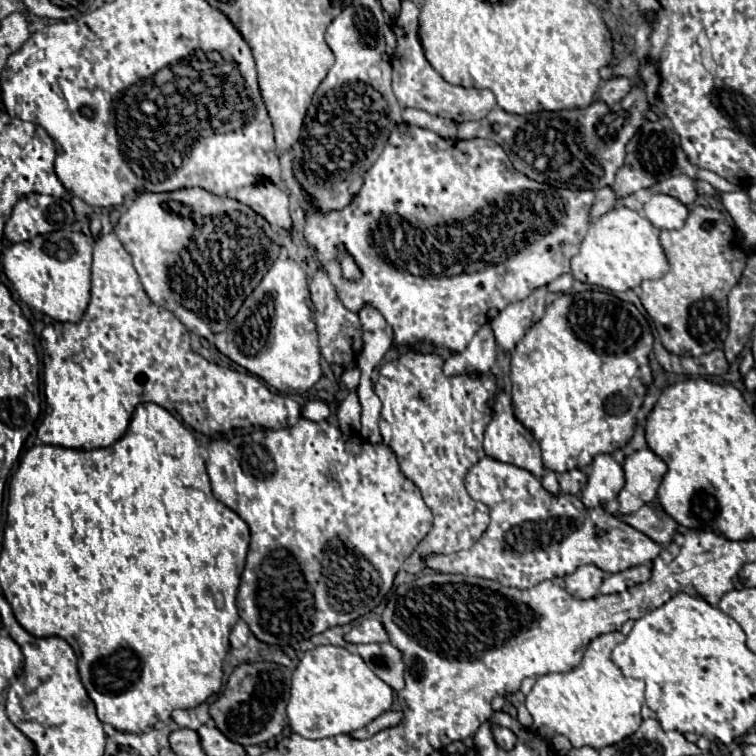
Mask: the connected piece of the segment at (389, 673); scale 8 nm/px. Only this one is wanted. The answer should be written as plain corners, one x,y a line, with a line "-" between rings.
357,644
359,656
365,660
365,664
383,680
387,682
395,692
405,686
403,682
403,656
401,652
389,644

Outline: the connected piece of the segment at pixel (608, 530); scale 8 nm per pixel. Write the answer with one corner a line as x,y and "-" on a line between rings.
489,456
481,458
475,466
469,468
469,472
465,476
465,488
473,500
489,506
491,522
489,522
487,530
483,532
483,536
469,550
453,552
447,556
429,554
423,558
425,566
429,566
431,570
441,572
441,574
479,576
479,578
501,582
503,586
531,588
543,580
563,578
567,574
573,574
579,566
585,566
585,564
593,564
607,574
623,572
637,564
651,564
661,552
661,546
657,542
653,542
639,530
625,524
619,516
613,516
611,512
607,512
605,506
597,506
597,508
589,510
587,506
583,506
583,502
577,494
561,494
561,492
549,494
541,486
541,480
535,478
531,472
517,468
513,464
503,464

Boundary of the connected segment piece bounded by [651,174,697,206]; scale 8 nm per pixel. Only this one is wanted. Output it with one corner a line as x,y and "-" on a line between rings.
681,174
681,176
673,176
665,182
659,182
657,186
651,188
653,192
663,192
663,194
669,194
677,200
681,200
685,206
693,204
697,200
697,184
695,180
691,180
689,176

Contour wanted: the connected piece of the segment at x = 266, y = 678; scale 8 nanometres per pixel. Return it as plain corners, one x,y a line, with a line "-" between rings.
243,662
231,672
225,690
209,706
209,714
231,742
241,746
263,744
279,736
287,726
285,706
289,702
289,690
291,672
285,666
275,662

